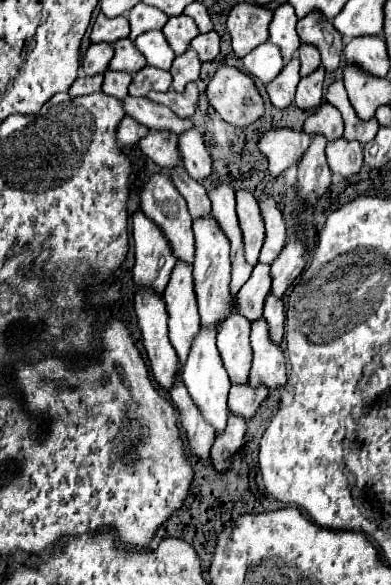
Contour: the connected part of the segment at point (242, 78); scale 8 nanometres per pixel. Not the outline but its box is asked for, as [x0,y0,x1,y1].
[207,67,265,127]

